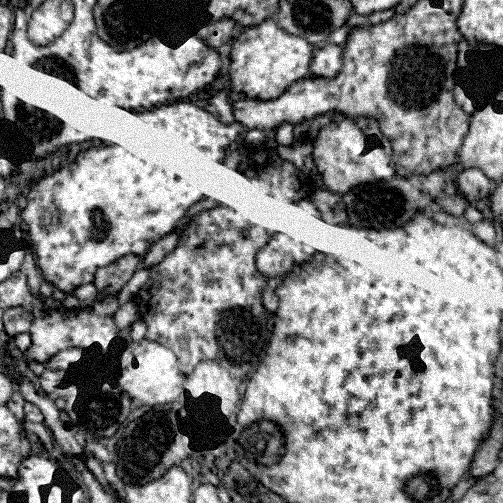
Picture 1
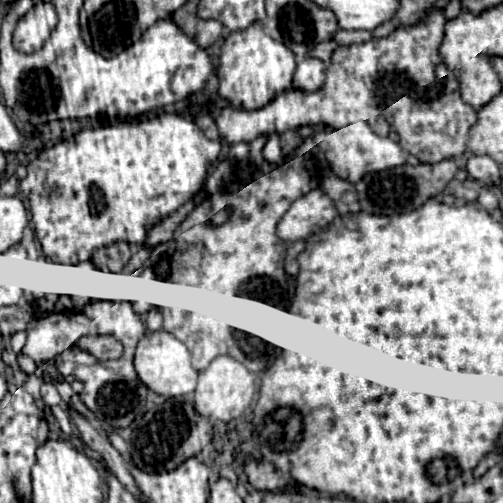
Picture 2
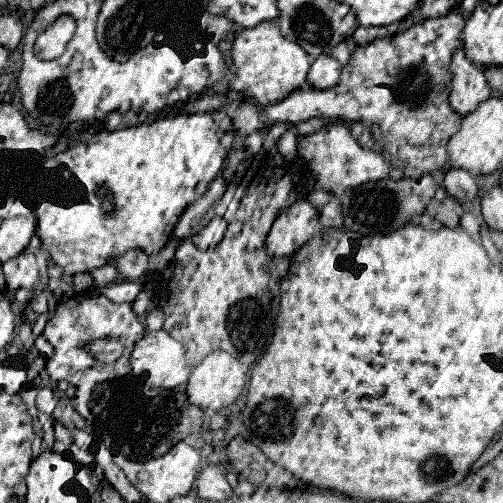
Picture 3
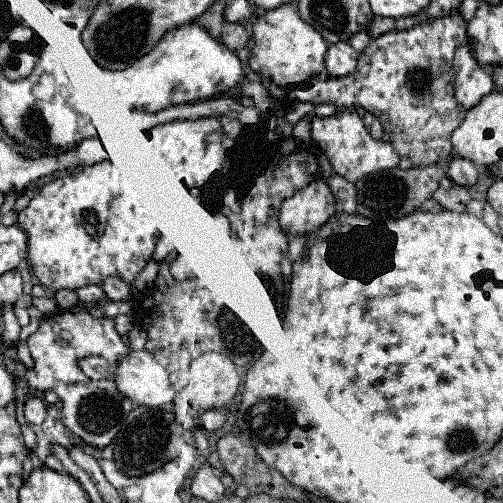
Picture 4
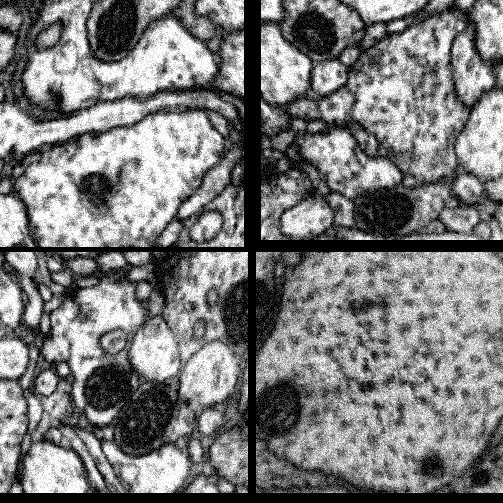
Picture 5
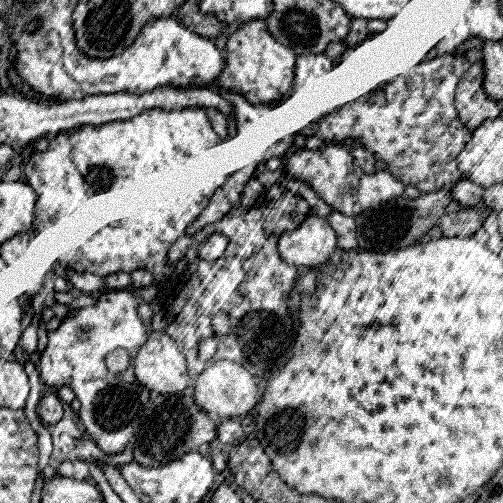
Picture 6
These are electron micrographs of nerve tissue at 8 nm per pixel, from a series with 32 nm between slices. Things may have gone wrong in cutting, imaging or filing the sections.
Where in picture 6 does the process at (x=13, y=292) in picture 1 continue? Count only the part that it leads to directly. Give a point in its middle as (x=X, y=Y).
(x=15, y=252)

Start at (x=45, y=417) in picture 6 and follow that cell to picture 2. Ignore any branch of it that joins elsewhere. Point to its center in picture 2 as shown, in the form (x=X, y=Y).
(x=52, y=397)

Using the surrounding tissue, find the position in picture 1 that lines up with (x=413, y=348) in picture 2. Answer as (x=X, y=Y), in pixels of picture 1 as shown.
(x=392, y=388)

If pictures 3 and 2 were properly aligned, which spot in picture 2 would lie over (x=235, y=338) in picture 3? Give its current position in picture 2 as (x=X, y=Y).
(x=243, y=342)

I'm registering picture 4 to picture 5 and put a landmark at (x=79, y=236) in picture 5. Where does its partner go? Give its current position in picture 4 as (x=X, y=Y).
(x=72, y=263)

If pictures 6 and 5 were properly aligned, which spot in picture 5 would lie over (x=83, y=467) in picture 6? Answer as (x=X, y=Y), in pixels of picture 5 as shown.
(x=68, y=438)

